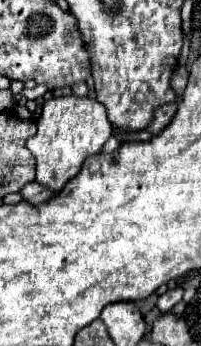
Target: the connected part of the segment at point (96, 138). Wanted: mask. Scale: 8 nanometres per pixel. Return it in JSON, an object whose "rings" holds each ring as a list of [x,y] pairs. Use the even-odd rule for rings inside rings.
{"rings":[[[74,94],[50,98],[42,106],[36,136],[28,138],[26,144],[36,156],[36,180],[54,192],[62,190],[62,186],[80,172],[84,160],[90,154],[98,154],[110,136],[112,124],[108,122],[106,108],[100,102],[92,98],[78,98]]]}

